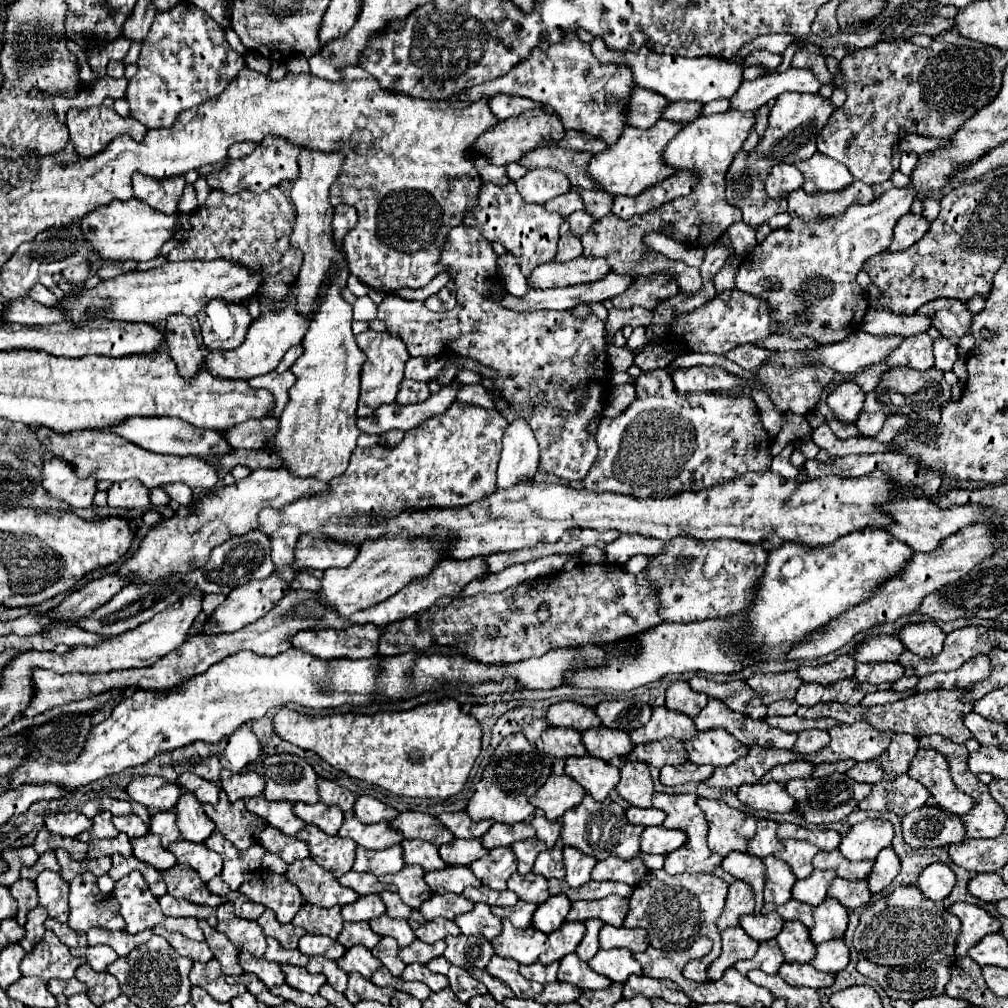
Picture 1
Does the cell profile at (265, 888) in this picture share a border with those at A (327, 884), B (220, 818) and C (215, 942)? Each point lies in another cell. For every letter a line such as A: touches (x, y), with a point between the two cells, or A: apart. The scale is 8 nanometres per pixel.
A: touches (296, 887)
B: apart
C: apart

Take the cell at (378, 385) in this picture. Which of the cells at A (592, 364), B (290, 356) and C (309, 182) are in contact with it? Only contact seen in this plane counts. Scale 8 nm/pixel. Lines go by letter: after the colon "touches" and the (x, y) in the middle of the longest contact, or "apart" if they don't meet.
A: touches (401, 340)
B: apart
C: touches (360, 374)

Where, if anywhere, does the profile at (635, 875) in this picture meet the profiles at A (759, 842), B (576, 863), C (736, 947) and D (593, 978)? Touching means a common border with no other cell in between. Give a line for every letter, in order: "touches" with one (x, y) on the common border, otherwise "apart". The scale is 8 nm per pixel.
A: apart
B: touches (592, 870)
C: apart
D: apart

